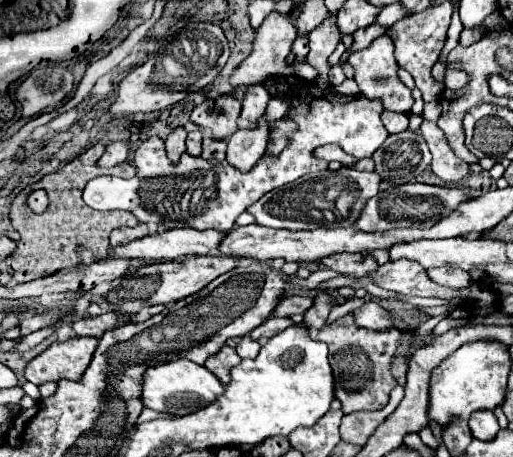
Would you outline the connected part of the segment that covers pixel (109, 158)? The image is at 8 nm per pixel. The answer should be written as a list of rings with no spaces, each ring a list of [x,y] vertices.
[[[112,143],[104,149],[102,157],[98,159],[98,165],[102,167],[112,167],[120,161],[126,161],[128,159],[128,145],[126,143]]]

